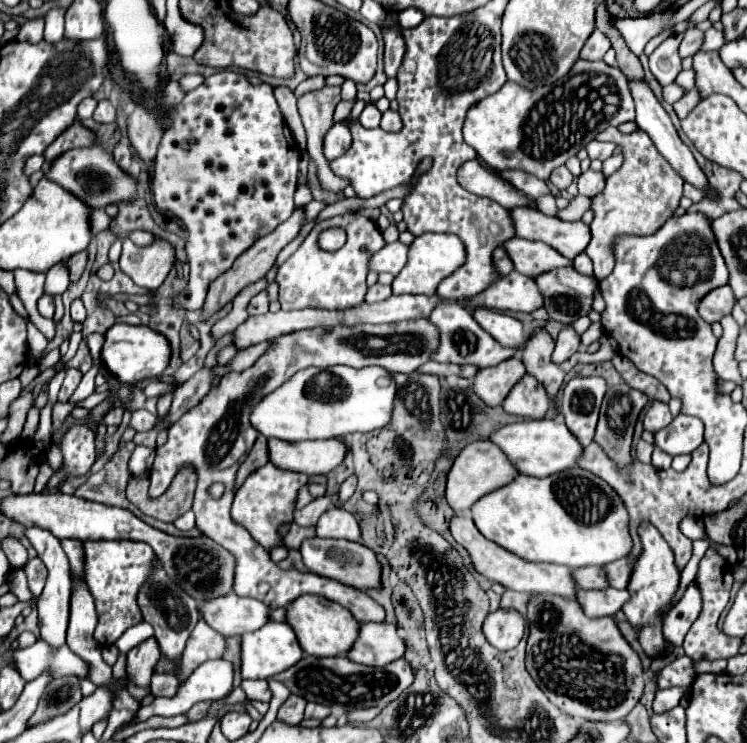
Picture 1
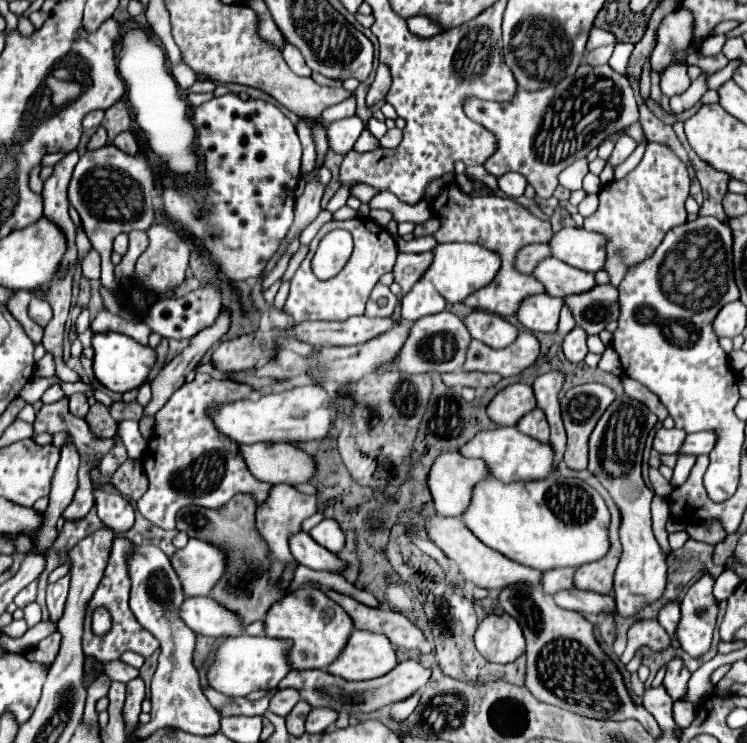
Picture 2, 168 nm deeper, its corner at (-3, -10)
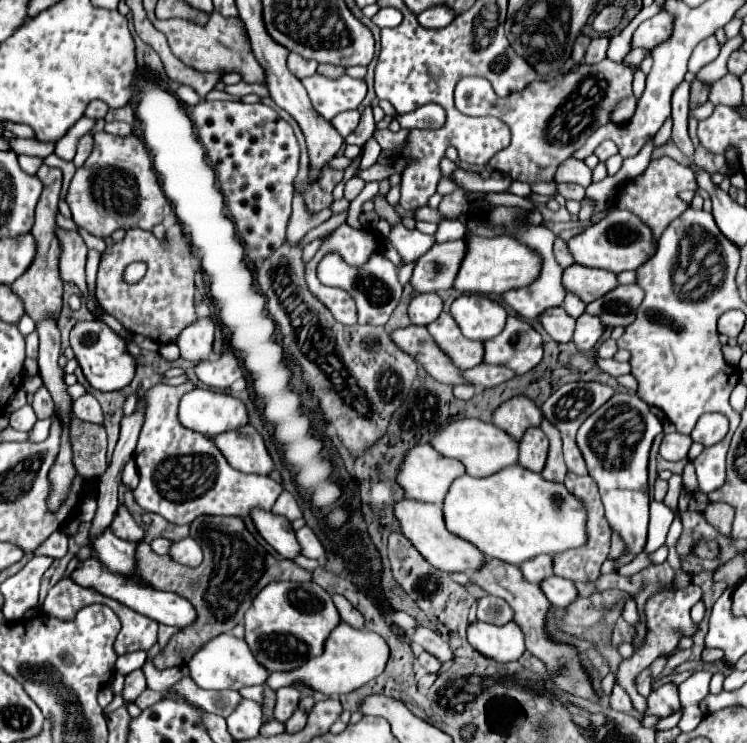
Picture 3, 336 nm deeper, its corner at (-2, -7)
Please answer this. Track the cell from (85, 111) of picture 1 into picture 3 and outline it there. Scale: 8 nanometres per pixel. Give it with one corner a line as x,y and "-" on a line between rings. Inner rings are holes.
92,101
92,103
88,105
88,109
86,109
84,115
98,121
98,119
104,119
106,113
108,113
108,105
106,105
106,103
102,103
102,101

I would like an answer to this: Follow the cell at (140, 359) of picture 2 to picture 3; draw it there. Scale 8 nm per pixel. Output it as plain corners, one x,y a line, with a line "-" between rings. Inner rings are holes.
82,321
70,333
70,345
88,379
98,391
118,391
130,385
136,373
136,357
126,351
124,339
102,321

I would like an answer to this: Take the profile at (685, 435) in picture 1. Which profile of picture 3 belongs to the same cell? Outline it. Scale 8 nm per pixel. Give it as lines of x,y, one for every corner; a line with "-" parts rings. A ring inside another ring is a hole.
706,413
698,419
694,431
692,431
692,441
702,443
704,447
712,447
722,437
728,433
728,417
722,413

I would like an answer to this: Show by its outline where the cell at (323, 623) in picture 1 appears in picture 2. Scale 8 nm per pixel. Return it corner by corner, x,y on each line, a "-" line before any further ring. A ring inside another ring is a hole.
315,586
291,590
285,598
275,602
267,610
263,624
265,624
265,636
293,642
287,656
289,660
287,664
291,664
293,670
307,670
307,668
325,670
327,664
331,664
339,656
339,652
343,650
353,632
353,622
347,616
347,612
343,612
339,604
335,604
331,598
325,596
321,588

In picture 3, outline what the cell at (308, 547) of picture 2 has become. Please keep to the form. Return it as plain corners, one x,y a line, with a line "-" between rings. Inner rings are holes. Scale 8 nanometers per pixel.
254,509
252,513
254,525
258,529
258,533
284,557
284,559
294,559
298,555
302,555
302,547
296,539
296,533
292,529
292,523
286,517
280,515
272,515
270,511
260,511

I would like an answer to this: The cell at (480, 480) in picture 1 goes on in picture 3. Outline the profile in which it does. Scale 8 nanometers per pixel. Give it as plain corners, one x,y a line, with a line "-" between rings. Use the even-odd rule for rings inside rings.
416,445
414,449
410,449
410,453
406,453
406,459
404,459
402,469
398,473
398,483
404,487
408,499
442,505
454,479
462,477
464,473
466,473
466,469
458,459
450,459
450,457
440,455
432,445

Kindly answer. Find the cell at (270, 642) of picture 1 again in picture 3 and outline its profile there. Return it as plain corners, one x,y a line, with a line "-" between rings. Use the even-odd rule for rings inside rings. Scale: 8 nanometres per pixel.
222,633
210,639
208,645
204,645
186,665
194,683
202,689
242,689
244,685
264,685
270,675
270,671
256,661
248,643
230,633

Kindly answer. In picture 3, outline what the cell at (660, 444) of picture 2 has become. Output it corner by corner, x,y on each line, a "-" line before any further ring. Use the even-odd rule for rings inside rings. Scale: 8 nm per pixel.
668,433
668,435
664,435
664,439
660,443
660,455
668,461
680,461
686,457
690,445
692,445
690,435

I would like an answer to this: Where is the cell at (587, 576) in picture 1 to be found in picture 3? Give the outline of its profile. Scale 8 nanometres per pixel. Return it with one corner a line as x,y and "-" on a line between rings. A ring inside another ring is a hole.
538,555
526,563
522,563
524,579
530,583
542,583
544,579
554,575
554,557
552,555

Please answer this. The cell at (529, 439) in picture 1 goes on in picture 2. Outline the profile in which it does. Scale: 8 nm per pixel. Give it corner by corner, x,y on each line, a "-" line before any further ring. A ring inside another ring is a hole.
495,428
495,430
483,430
477,432
463,448
459,448
459,454
467,458
479,458
487,464
489,474
503,482
513,480
541,480
547,478
553,472
553,452
549,444
541,444
525,434
521,434
517,428

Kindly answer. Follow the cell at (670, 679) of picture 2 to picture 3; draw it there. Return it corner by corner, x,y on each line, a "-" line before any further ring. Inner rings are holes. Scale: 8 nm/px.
664,683
658,687
654,693
648,697
650,709
646,713
658,715
658,717
668,717
674,711
680,709
680,695
678,695
678,685
676,683

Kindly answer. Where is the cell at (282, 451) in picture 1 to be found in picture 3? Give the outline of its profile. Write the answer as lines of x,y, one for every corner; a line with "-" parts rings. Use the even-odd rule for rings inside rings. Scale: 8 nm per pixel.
252,425
222,433
214,437
214,443
218,445
226,461
242,473
270,475
274,471
274,461
266,449
266,443

